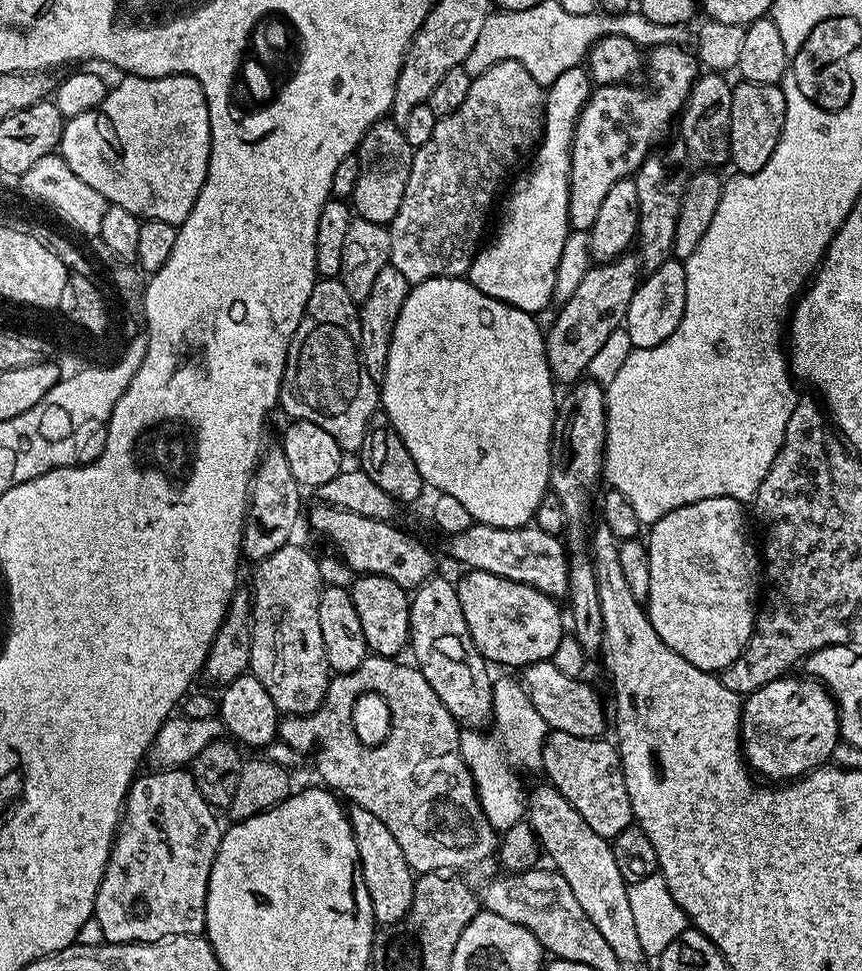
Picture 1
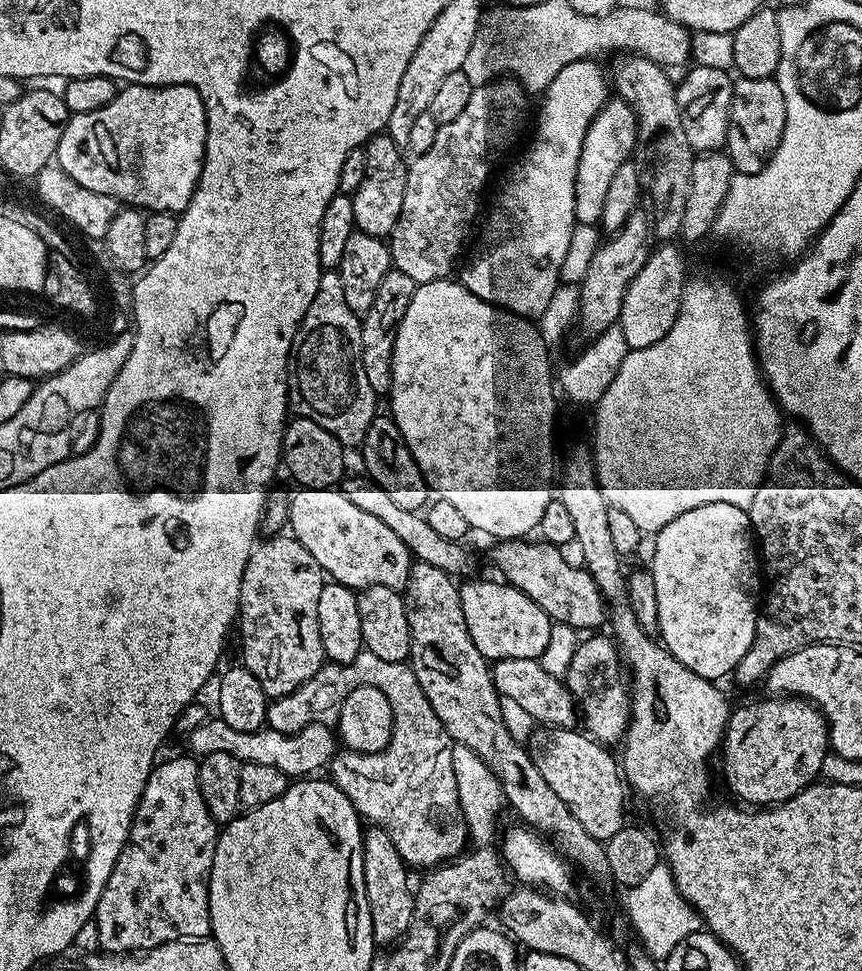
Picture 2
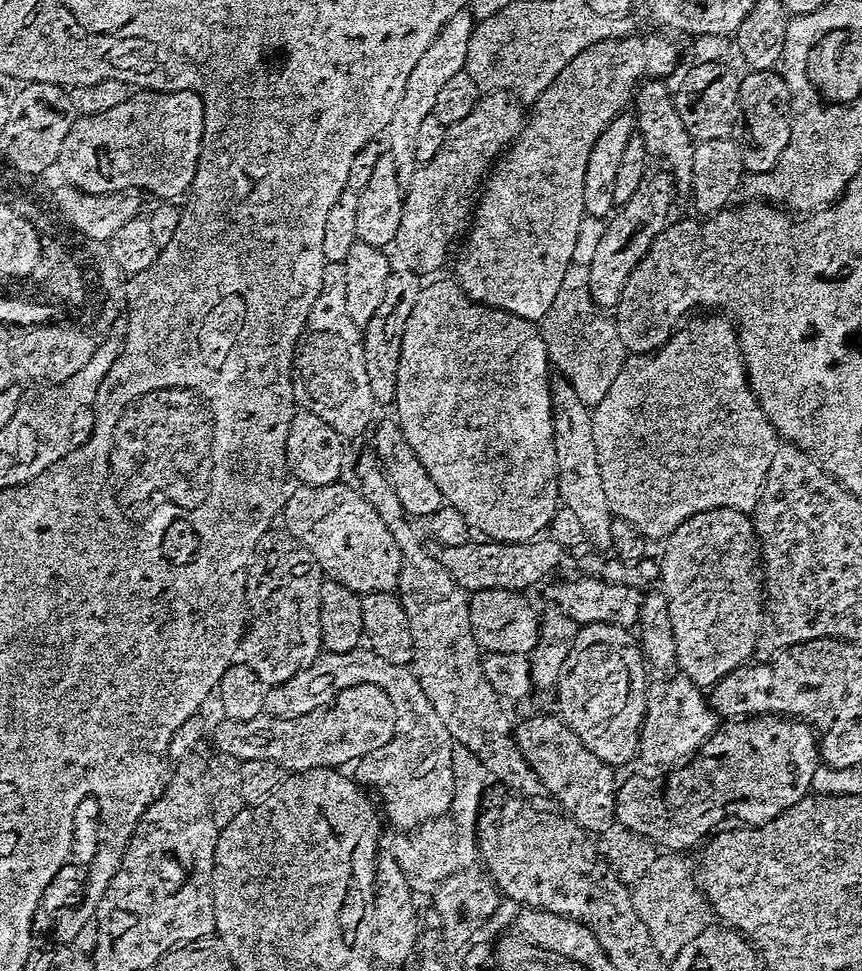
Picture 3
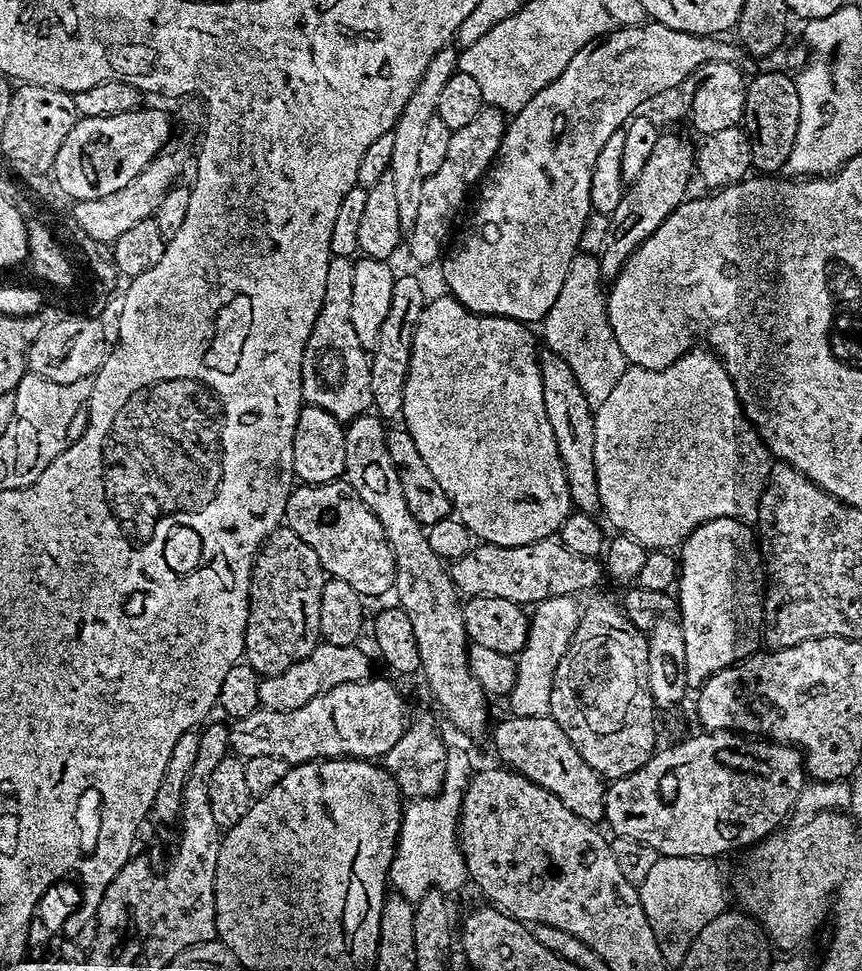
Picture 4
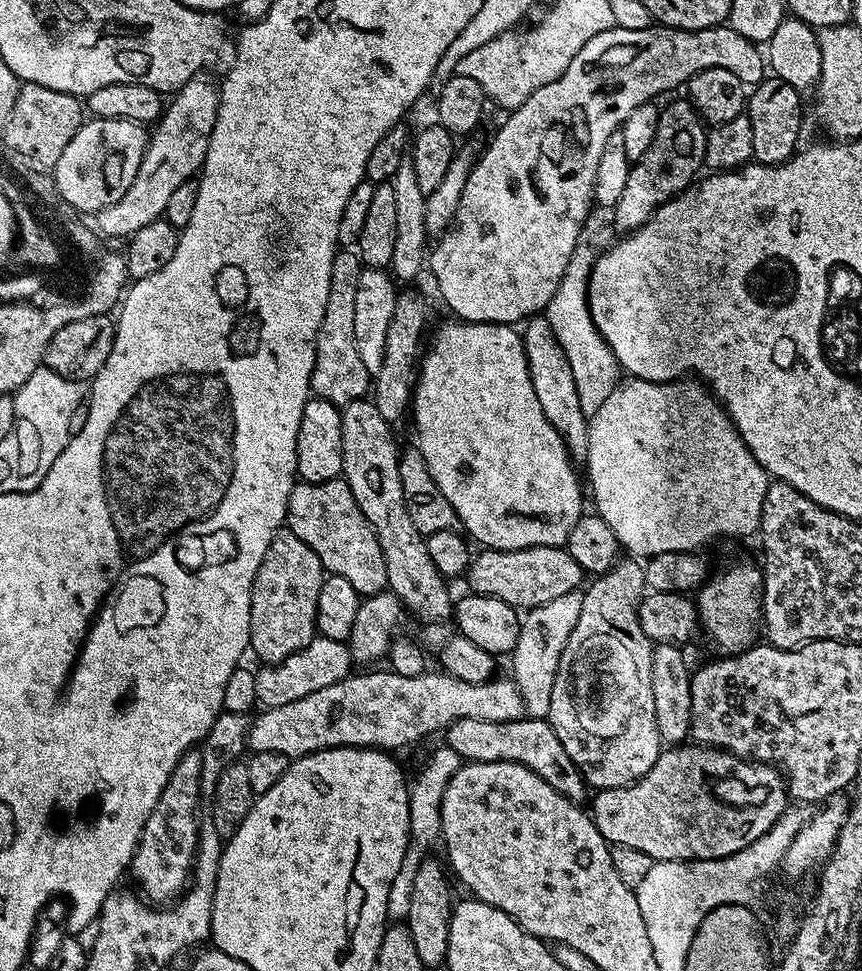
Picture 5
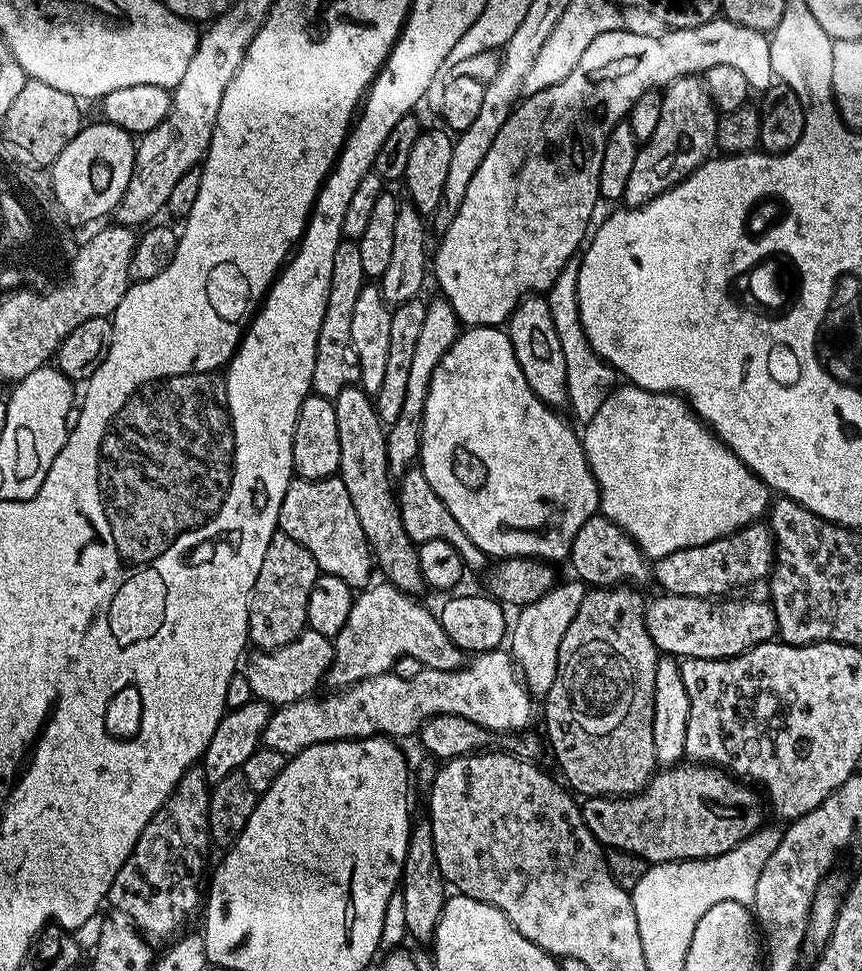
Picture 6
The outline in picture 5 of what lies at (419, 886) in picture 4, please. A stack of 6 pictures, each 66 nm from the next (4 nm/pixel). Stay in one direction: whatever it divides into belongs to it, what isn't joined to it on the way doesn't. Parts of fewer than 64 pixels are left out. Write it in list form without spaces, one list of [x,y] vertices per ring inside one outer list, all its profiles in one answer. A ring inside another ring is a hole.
[[[441,745],[436,749],[430,760],[423,766],[417,774],[416,780],[413,779],[409,787],[408,801],[410,802],[410,826],[409,832],[410,846],[407,856],[398,874],[392,879],[392,886],[388,891],[387,914],[386,918],[392,922],[405,921],[410,904],[412,884],[419,862],[423,859],[422,851],[428,849],[434,842],[437,843],[440,833],[440,814],[439,805],[443,787],[448,780],[456,773],[462,763],[460,755],[456,751],[450,750],[447,745]]]

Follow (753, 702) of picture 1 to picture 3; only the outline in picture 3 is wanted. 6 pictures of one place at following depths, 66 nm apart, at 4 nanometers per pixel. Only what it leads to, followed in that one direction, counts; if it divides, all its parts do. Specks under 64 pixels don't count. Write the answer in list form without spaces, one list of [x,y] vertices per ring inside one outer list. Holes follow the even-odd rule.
[[[774,715],[728,718],[691,759],[673,767],[676,769],[665,778],[664,784],[656,776],[628,776],[625,780],[623,777],[616,790],[615,823],[650,838],[657,849],[684,854],[687,848],[699,845],[705,837],[715,833],[723,820],[755,826],[778,818],[778,814],[790,810],[790,806],[812,792],[811,779],[821,763],[818,737],[812,725],[799,718]]]

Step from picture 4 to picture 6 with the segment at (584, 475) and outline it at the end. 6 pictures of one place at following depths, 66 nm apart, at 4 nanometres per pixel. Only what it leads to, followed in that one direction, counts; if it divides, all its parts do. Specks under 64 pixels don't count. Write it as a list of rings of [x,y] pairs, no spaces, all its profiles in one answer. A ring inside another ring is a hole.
[[[540,294],[525,296],[508,317],[506,331],[514,346],[518,366],[522,374],[526,374],[526,382],[530,382],[530,390],[534,390],[538,399],[549,408],[563,409],[568,404],[566,358],[562,354],[562,342],[558,342],[558,330],[554,330],[547,299]]]

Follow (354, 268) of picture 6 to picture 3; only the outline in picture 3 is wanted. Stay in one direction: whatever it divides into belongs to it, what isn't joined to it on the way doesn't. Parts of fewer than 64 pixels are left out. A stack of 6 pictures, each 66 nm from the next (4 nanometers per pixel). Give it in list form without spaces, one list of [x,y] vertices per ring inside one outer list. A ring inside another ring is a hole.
[[[328,262],[322,274],[322,290],[314,298],[314,306],[306,318],[300,342],[290,360],[290,383],[297,405],[310,414],[318,414],[322,422],[334,426],[345,438],[369,431],[374,401],[370,394],[370,378],[366,378],[366,358],[362,329],[354,326],[346,311],[346,270],[343,263]]]

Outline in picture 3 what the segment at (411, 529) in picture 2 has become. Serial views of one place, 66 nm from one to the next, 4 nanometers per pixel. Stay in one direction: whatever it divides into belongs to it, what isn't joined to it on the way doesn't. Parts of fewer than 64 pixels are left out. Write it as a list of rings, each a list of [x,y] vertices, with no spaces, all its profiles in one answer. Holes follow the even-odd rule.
[[[487,538],[479,542],[481,544],[469,542],[462,546],[436,544],[431,549],[432,556],[442,562],[446,574],[450,574],[450,578],[454,578],[454,582],[458,582],[458,586],[469,594],[482,590],[523,593],[524,588],[532,588],[540,583],[543,585],[549,578],[557,575],[556,571],[560,571],[560,574],[572,574],[577,571],[576,560],[572,557],[575,555],[569,549],[558,546],[558,542],[550,538],[526,540],[519,544],[493,542]]]

